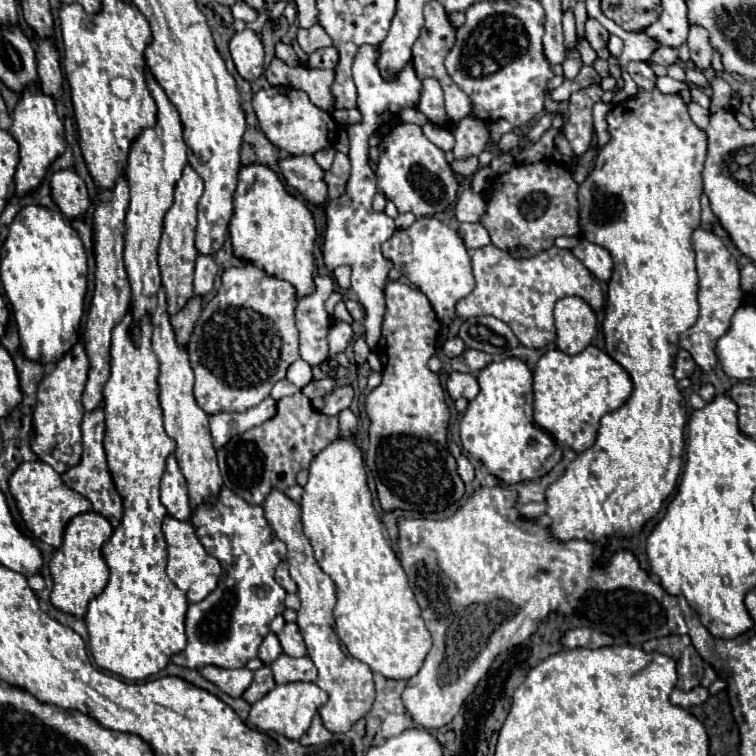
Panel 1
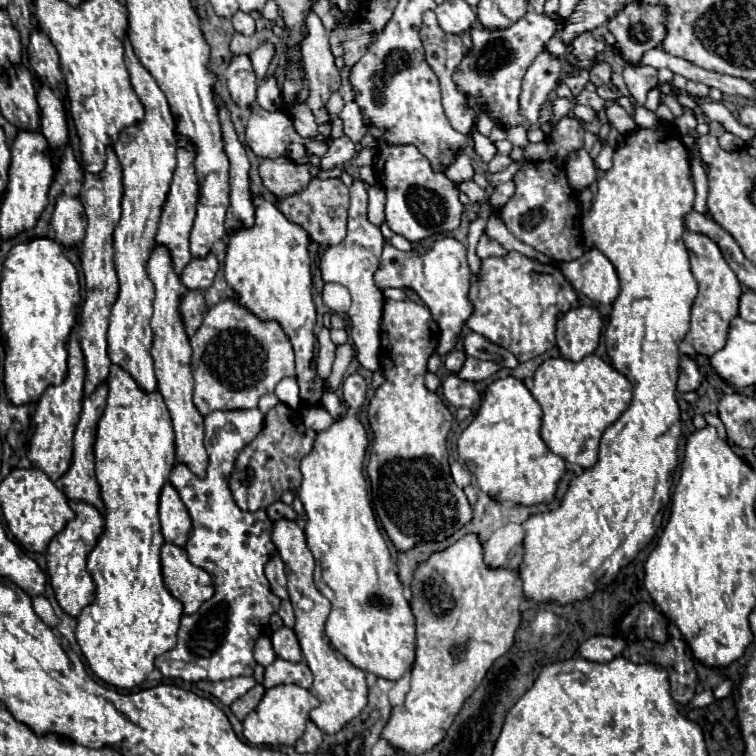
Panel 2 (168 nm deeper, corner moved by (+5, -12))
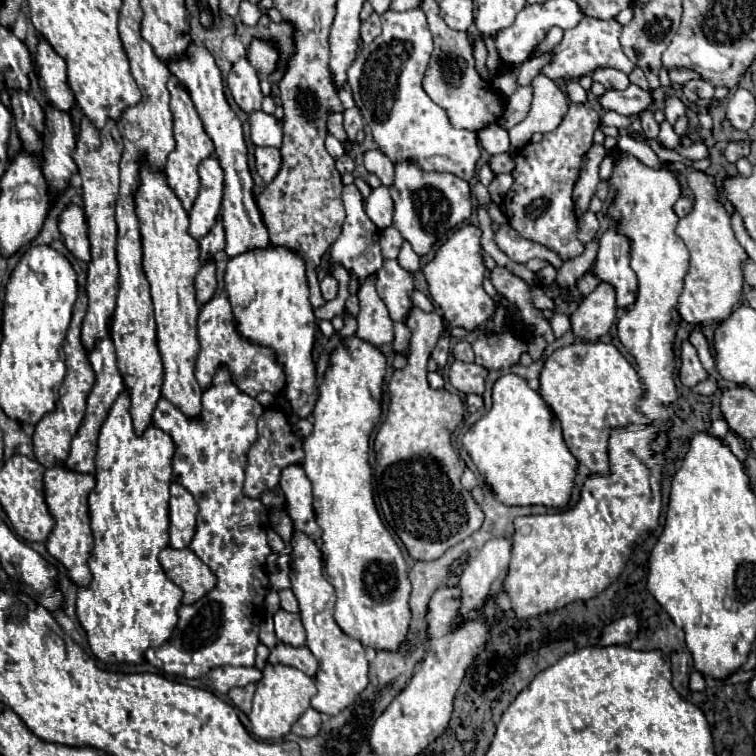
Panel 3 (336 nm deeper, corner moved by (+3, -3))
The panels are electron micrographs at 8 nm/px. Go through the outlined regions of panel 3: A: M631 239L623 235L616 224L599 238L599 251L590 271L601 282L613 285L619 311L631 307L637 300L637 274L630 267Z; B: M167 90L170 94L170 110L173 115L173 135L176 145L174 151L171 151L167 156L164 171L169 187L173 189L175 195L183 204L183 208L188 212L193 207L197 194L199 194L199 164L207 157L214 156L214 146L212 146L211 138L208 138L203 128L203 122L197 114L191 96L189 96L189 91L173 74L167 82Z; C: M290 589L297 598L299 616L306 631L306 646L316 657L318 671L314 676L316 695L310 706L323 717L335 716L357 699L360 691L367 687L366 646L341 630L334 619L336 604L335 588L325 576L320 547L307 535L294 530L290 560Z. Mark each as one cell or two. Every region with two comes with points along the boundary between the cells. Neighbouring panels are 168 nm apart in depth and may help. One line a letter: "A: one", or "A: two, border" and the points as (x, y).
A: one
B: one
C: one

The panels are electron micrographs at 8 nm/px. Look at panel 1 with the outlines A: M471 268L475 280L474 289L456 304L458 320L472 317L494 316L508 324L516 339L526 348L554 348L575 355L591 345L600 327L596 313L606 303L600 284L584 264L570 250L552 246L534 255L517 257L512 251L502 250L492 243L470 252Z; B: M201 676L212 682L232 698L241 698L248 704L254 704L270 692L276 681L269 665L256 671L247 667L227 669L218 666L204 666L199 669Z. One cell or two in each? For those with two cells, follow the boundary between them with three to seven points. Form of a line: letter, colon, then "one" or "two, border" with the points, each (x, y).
A: two, border (596, 311), (579, 296), (562, 297), (552, 311), (556, 332), (553, 345)
B: two, border (253, 671), (251, 682), (241, 693), (242, 696)

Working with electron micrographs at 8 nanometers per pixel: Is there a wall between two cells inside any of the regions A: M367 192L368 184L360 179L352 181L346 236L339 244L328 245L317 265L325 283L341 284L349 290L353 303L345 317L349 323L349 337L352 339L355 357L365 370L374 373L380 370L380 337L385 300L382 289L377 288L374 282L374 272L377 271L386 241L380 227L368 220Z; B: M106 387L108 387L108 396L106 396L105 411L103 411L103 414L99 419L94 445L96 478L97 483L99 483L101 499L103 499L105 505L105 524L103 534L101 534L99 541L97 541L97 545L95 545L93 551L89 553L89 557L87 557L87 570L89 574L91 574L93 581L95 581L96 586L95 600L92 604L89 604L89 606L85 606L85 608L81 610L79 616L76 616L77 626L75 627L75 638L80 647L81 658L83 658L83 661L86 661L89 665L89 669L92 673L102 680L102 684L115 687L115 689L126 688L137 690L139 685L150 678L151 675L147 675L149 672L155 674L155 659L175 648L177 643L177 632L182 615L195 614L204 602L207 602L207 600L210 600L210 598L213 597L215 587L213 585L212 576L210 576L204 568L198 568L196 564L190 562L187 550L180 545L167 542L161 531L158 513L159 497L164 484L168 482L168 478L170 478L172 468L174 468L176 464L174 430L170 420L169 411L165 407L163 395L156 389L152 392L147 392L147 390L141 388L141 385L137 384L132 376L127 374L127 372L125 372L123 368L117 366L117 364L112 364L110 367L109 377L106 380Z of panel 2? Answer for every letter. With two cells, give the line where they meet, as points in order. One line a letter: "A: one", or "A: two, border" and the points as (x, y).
A: one
B: two, border (166, 541), (160, 547), (159, 553), (162, 582), (166, 589), (182, 605), (184, 614)

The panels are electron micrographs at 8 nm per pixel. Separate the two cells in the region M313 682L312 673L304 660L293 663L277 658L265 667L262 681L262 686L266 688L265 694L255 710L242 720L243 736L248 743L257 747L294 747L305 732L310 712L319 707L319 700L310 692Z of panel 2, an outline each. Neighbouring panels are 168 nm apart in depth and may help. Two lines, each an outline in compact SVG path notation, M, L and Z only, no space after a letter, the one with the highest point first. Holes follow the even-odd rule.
M277 658L271 665L265 667L262 686L268 689L281 684L297 684L301 688L311 689L313 682L314 678L306 661L293 663Z
M281 684L265 691L255 710L249 713L243 724L243 736L248 743L257 747L284 748L294 747L303 736L310 712L319 707L319 700L310 689L301 688L297 684Z

